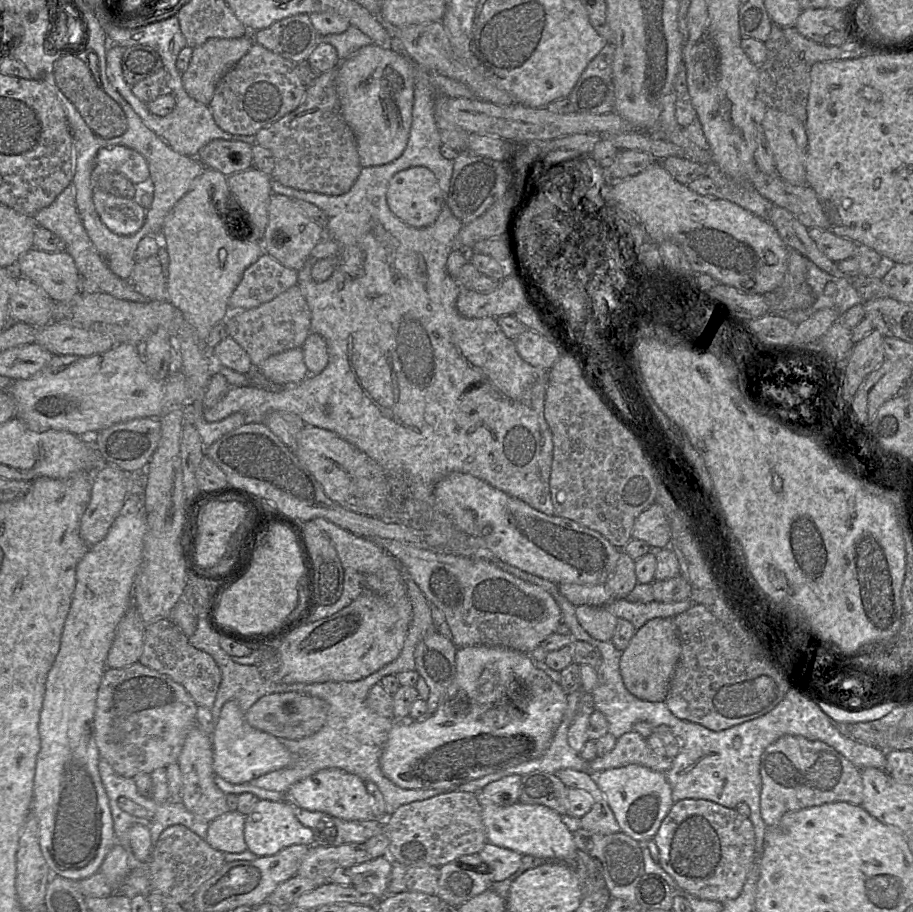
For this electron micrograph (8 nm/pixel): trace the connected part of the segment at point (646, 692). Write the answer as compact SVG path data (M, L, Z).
M674 617L655 618L647 621L631 638L620 658L620 673L627 690L635 697L663 702L670 679L681 654L681 645Z

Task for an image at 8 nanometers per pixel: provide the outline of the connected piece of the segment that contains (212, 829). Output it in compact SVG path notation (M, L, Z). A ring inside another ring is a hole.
M229 811L209 823L205 841L222 853L242 853L248 849L244 827L245 816Z

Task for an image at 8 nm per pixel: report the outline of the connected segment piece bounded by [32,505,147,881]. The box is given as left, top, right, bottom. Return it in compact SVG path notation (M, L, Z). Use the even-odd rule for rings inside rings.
M144 505L143 510L139 512L129 512L129 514L120 514L111 525L105 538L89 548L87 553L79 561L76 568L76 586L72 596L70 609L64 622L59 652L55 658L53 666L51 667L48 673L46 680L45 694L39 721L39 735L41 741L41 748L37 756L34 776L32 811L36 815L39 823L39 844L41 852L51 870L52 876L60 876L62 878L66 878L73 881L79 881L91 877L93 874L99 871L106 855L116 843L113 828L113 820L109 807L109 800L106 791L103 787L98 770L100 754L95 741L96 698L103 674L107 669L107 656L112 646L116 629L120 621L132 605L134 581L139 567L142 563L144 536L146 534L146 531L147 519Z

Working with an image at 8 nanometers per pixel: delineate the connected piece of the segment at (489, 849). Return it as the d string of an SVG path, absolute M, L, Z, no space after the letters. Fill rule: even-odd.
M489 842L484 845L479 854L482 861L490 868L493 883L509 878L521 866L520 853Z

